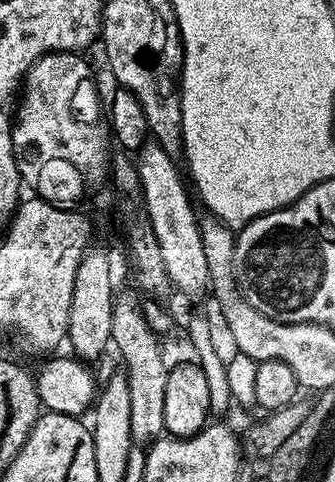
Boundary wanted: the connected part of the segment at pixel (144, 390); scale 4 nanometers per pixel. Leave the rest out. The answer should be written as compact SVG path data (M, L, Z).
M117 292L113 298L112 305L112 325L111 344L117 347L117 354L121 359L126 378L128 379L128 389L131 398L131 428L130 434L137 444L146 445L157 440L165 430L164 425L164 392L169 373L169 364L165 362L160 347L159 338L148 325L140 306L139 298L136 299L132 293Z

